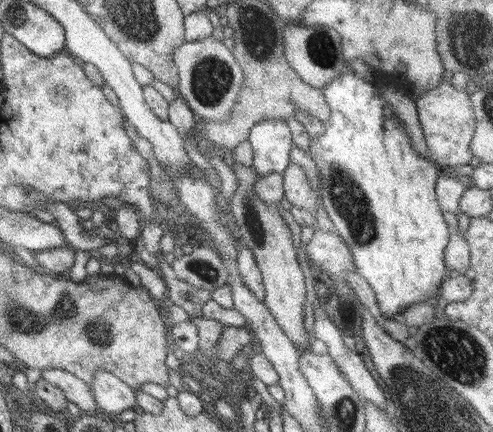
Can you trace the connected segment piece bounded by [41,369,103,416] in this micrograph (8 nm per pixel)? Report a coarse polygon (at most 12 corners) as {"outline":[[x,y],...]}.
{"outline":[[41,369],[81,415],[103,415],[91,386],[62,369]]}

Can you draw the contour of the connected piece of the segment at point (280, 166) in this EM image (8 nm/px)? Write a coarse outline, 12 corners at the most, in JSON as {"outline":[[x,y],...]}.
{"outline":[[282,119],[249,132],[259,176],[283,174],[291,163],[292,134]]}

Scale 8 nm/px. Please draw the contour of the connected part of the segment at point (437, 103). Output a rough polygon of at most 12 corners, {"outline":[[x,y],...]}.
{"outline":[[450,79],[415,104],[430,160],[448,171],[474,158],[466,88]]}

